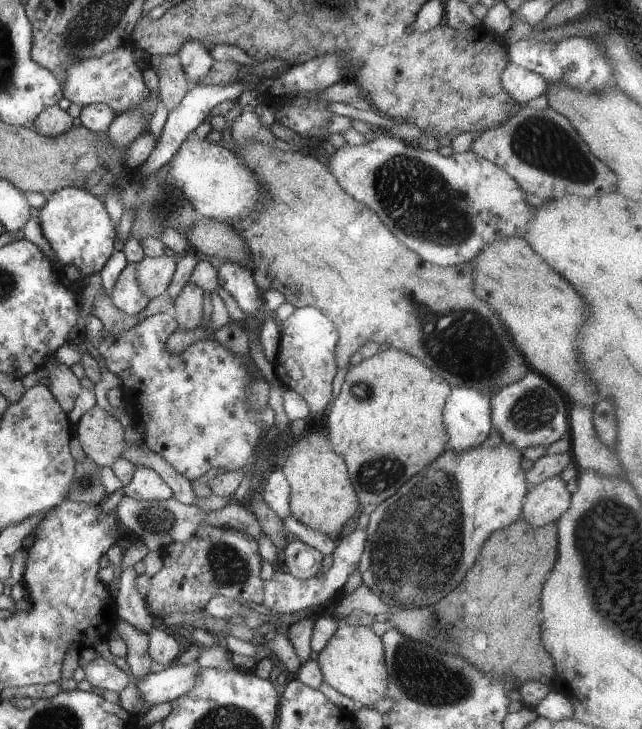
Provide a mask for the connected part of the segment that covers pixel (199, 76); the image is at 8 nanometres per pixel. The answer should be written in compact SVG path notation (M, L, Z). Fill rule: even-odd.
M188 40L184 46L178 48L177 54L186 73L187 82L192 86L200 85L214 64L210 51L196 40Z

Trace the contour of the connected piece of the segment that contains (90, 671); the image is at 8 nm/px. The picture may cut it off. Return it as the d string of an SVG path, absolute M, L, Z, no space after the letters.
M96 657L83 666L85 679L94 688L100 687L103 690L112 690L112 692L122 692L128 686L128 672L120 670L117 665L112 664L103 657Z

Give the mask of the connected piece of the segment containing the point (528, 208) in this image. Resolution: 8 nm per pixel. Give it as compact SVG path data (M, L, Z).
M379 132L378 137L373 141L368 141L364 145L345 145L337 150L330 158L329 169L336 177L336 180L340 183L340 186L344 189L346 194L349 194L357 200L359 203L366 204L372 212L376 212L376 216L384 224L386 228L390 228L390 232L410 250L414 250L418 256L422 256L422 260L426 262L432 262L432 264L438 264L442 268L448 266L458 266L458 264L464 264L464 262L474 262L478 258L478 252L482 252L482 248L490 246L492 242L496 240L504 240L504 238L522 238L526 234L526 228L530 228L530 220L534 216L533 205L526 202L526 194L518 186L518 183L507 173L504 169L476 156L474 152L466 151L464 153L454 153L449 157L444 157L438 153L438 151L427 151L421 149L416 144L405 143L403 140L392 138L383 132Z

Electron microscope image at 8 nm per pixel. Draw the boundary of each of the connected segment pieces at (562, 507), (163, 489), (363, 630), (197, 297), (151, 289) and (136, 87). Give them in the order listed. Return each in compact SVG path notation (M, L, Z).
M560 475L548 478L538 486L529 486L520 518L532 526L556 523L570 508L570 496Z
M135 466L130 483L123 487L125 496L138 501L172 499L172 489L158 472L143 466Z
M342 623L318 655L317 663L320 665L323 681L354 700L357 705L370 709L386 698L390 676L386 668L385 652L381 638L370 627L353 627Z
M188 283L180 291L180 296L176 298L170 314L178 322L181 332L194 330L201 325L204 317L203 303L204 291L196 284Z
M167 255L160 258L144 257L136 264L136 280L138 288L150 300L166 292L172 282L177 267L177 259Z
M125 42L102 56L94 56L88 60L74 60L70 68L64 72L64 84L61 84L63 97L68 98L72 104L82 107L104 102L115 114L122 114L126 110L144 104L150 92L142 77L143 70L136 66L132 50L132 46Z

